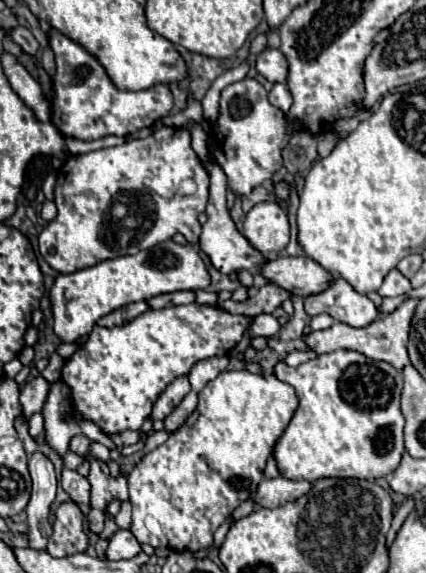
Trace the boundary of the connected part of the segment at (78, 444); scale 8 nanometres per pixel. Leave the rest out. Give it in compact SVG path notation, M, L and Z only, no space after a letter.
M74 435L72 441L70 441L70 449L72 449L76 455L84 457L84 459L88 459L90 445L92 445L92 439L88 439L86 435Z

